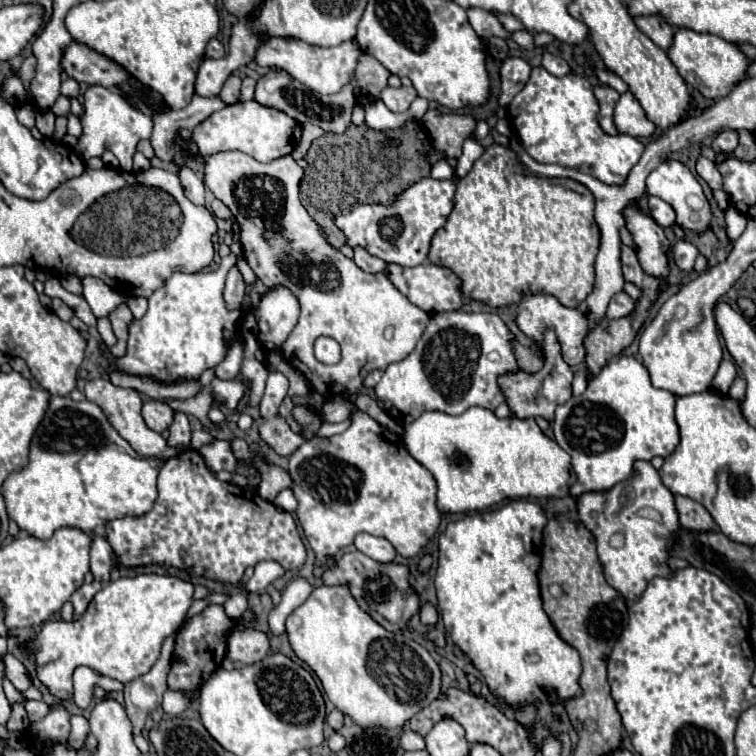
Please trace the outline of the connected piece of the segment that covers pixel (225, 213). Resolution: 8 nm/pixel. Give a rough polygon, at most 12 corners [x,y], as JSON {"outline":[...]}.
{"outline":[[212,199],[212,213],[220,219],[232,219],[232,211],[220,201]]}

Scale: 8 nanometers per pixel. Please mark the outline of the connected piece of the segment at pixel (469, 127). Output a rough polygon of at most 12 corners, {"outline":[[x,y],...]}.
{"outline":[[430,109],[422,121],[436,151],[452,159],[462,155],[476,121]]}

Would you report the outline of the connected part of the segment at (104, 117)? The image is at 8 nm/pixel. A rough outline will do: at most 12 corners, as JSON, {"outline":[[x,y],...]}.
{"outline":[[118,89],[84,93],[76,151],[110,149],[132,171],[138,141],[150,139],[150,113]]}

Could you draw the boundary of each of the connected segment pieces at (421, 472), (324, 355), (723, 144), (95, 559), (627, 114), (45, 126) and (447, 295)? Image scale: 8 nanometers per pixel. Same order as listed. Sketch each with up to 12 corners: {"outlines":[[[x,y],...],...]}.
{"outlines":[[[358,411],[290,457],[322,565],[358,533],[416,555],[436,483]],[[330,337],[316,339],[318,361],[334,365],[340,361],[340,347]],[[722,131],[712,149],[732,151],[738,145],[736,131]],[[90,533],[90,571],[106,583],[112,571],[110,543]],[[626,91],[614,109],[618,133],[650,139],[656,131]],[[39,112],[36,128],[43,137],[51,137],[55,129],[53,112]],[[422,263],[386,275],[426,313],[462,307],[460,281],[446,267]]]}

